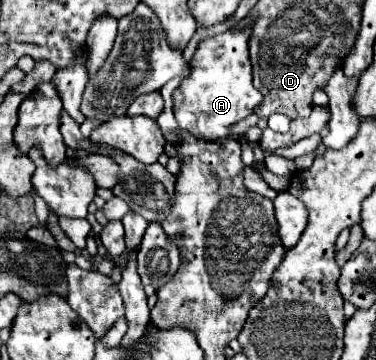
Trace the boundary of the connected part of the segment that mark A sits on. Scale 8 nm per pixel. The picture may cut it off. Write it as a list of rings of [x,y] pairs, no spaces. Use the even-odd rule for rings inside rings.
[[[249,30],[223,32],[199,42],[193,56],[191,76],[181,80],[179,88],[173,92],[173,112],[179,128],[201,140],[219,140],[229,136],[231,126],[255,110],[255,106],[261,102],[261,94],[251,82],[247,40]]]

